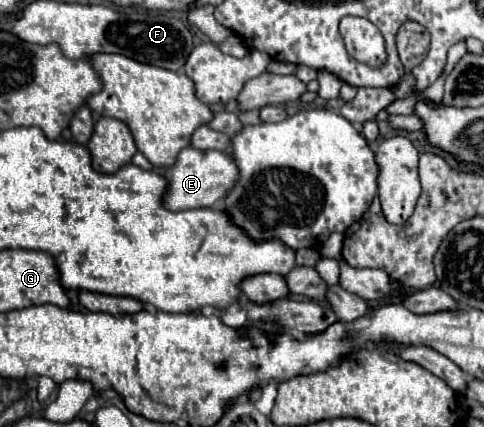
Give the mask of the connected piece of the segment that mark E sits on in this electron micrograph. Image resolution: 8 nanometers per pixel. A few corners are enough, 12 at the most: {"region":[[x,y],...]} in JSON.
{"region":[[186,147],[164,177],[168,209],[215,208],[234,189],[232,153]]}

